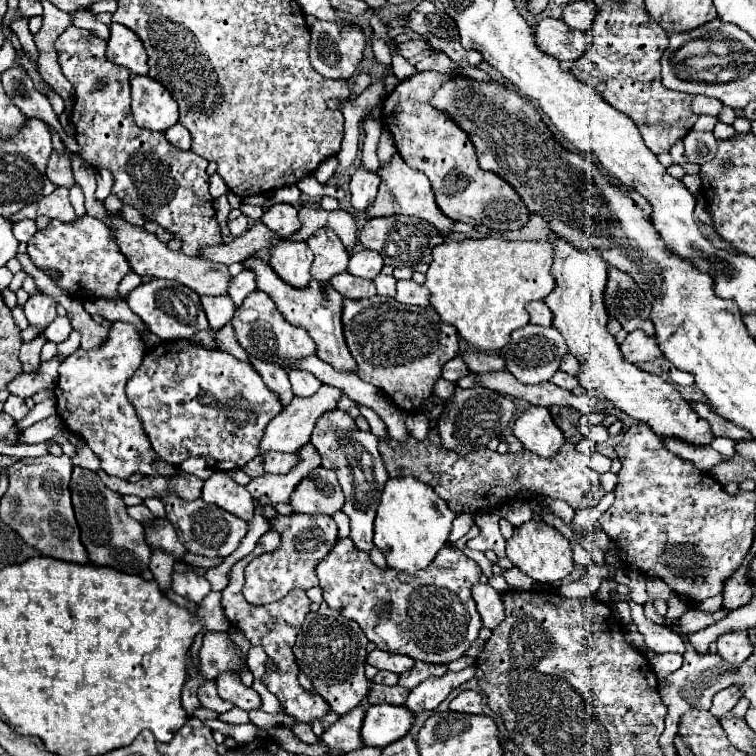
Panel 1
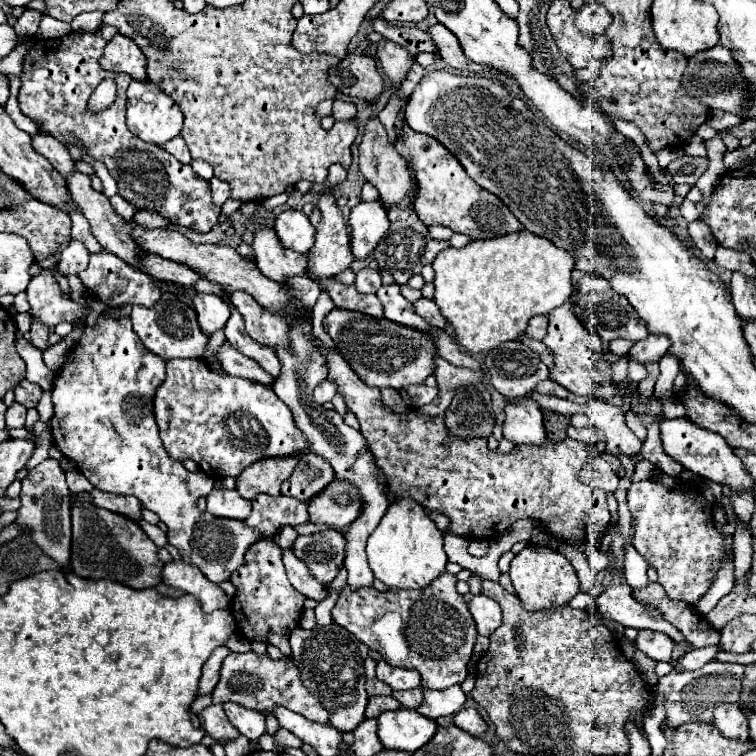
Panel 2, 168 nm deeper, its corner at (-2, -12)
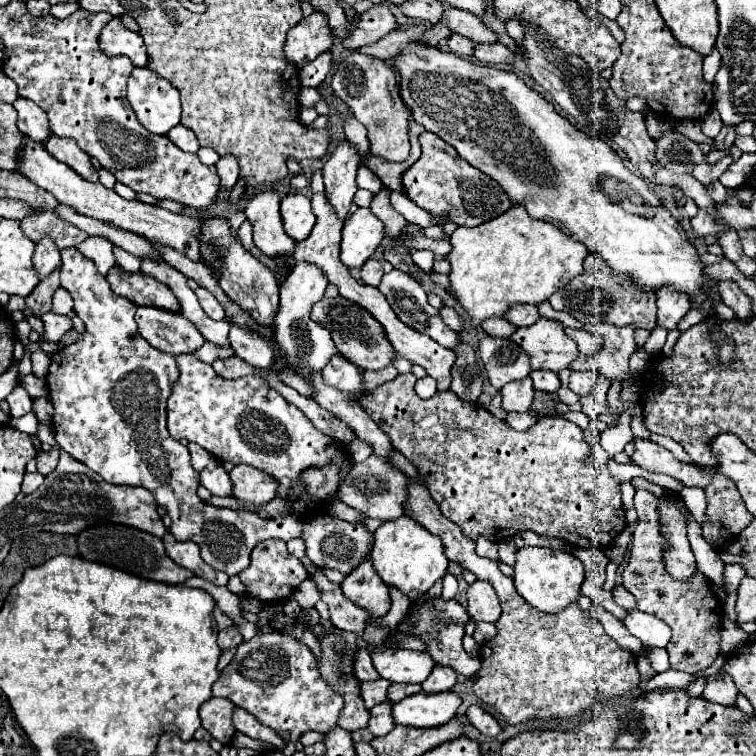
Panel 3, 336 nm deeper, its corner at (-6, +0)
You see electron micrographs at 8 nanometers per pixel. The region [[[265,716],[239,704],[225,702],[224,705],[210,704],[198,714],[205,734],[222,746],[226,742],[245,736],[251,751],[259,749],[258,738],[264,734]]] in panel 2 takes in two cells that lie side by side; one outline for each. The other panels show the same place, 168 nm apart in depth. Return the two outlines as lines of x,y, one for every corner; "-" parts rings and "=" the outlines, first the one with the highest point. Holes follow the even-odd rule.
225,702
223,707
232,726
249,741
251,751
258,750
258,738
265,732
265,716
232,702
=
210,704
208,708
204,708
198,714
198,720
205,734
212,737
216,742
222,746
226,742
236,740
241,736
240,732
232,726
228,717
226,717
224,707
220,704

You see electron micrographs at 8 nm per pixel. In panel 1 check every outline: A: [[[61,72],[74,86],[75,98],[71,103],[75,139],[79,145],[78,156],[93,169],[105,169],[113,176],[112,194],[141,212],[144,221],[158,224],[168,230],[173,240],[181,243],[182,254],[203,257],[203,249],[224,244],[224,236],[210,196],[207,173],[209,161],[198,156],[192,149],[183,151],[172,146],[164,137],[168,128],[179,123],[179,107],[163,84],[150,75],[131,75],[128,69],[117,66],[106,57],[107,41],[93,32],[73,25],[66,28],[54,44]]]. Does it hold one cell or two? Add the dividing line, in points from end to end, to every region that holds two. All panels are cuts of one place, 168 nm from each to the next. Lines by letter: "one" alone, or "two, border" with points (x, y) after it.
A: two, border (132, 76), (129, 80), (129, 86), (130, 114), (133, 121), (145, 129), (162, 132)

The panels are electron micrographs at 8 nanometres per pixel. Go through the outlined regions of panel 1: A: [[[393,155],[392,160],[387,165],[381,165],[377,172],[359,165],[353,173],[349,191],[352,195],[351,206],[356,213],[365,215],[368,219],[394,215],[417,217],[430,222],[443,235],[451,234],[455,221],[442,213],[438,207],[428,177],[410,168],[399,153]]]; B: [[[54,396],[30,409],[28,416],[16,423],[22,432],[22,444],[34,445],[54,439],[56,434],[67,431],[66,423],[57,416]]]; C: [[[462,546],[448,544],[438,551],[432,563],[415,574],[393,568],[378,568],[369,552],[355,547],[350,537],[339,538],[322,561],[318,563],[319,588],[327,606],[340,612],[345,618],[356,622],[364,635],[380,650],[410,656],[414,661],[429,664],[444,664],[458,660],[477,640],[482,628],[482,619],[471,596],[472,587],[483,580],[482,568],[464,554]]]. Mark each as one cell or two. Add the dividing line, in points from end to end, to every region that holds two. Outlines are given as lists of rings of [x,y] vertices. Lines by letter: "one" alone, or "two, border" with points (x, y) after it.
A: two, border (377, 170), (377, 174), (380, 177), (379, 186), (373, 201), (363, 213)
B: two, border (56, 416), (51, 414), (23, 430)
C: one

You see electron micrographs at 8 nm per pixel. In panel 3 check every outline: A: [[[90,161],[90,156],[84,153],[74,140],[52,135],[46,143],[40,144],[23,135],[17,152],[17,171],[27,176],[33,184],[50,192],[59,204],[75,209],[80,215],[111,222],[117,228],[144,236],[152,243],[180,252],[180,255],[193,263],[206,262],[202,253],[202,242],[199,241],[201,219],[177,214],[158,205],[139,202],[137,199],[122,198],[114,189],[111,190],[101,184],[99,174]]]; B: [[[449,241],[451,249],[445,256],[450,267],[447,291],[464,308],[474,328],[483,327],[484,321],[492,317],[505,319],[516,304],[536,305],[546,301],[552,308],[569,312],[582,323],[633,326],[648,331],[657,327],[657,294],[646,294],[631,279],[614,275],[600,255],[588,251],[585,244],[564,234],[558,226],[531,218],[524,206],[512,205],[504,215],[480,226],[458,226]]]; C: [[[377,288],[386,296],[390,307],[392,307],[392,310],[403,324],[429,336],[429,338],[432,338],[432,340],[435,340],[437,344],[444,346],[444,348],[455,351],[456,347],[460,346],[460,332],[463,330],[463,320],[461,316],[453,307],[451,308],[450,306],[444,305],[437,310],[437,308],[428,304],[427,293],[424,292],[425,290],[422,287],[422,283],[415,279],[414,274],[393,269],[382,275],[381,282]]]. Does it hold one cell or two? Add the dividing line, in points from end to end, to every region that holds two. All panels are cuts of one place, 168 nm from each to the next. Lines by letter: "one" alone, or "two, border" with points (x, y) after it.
A: two, border (44, 143), (43, 145), (56, 159), (65, 163), (73, 171), (90, 181), (99, 181)
B: two, border (589, 251), (583, 261), (583, 269), (546, 300)
C: two, border (438, 310), (439, 317), (449, 327), (454, 328), (459, 333)

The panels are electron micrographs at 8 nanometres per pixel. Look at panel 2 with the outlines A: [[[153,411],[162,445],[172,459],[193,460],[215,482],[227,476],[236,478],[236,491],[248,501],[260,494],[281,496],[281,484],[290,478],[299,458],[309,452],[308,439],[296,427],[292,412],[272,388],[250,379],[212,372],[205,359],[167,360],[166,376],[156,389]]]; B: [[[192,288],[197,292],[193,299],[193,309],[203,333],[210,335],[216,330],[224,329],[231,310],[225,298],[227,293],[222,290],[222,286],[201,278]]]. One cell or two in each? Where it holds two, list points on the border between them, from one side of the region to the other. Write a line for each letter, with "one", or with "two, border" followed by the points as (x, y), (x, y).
A: two, border (301, 455), (259, 459), (248, 465), (235, 477)
B: two, border (197, 293), (210, 292), (224, 298)

